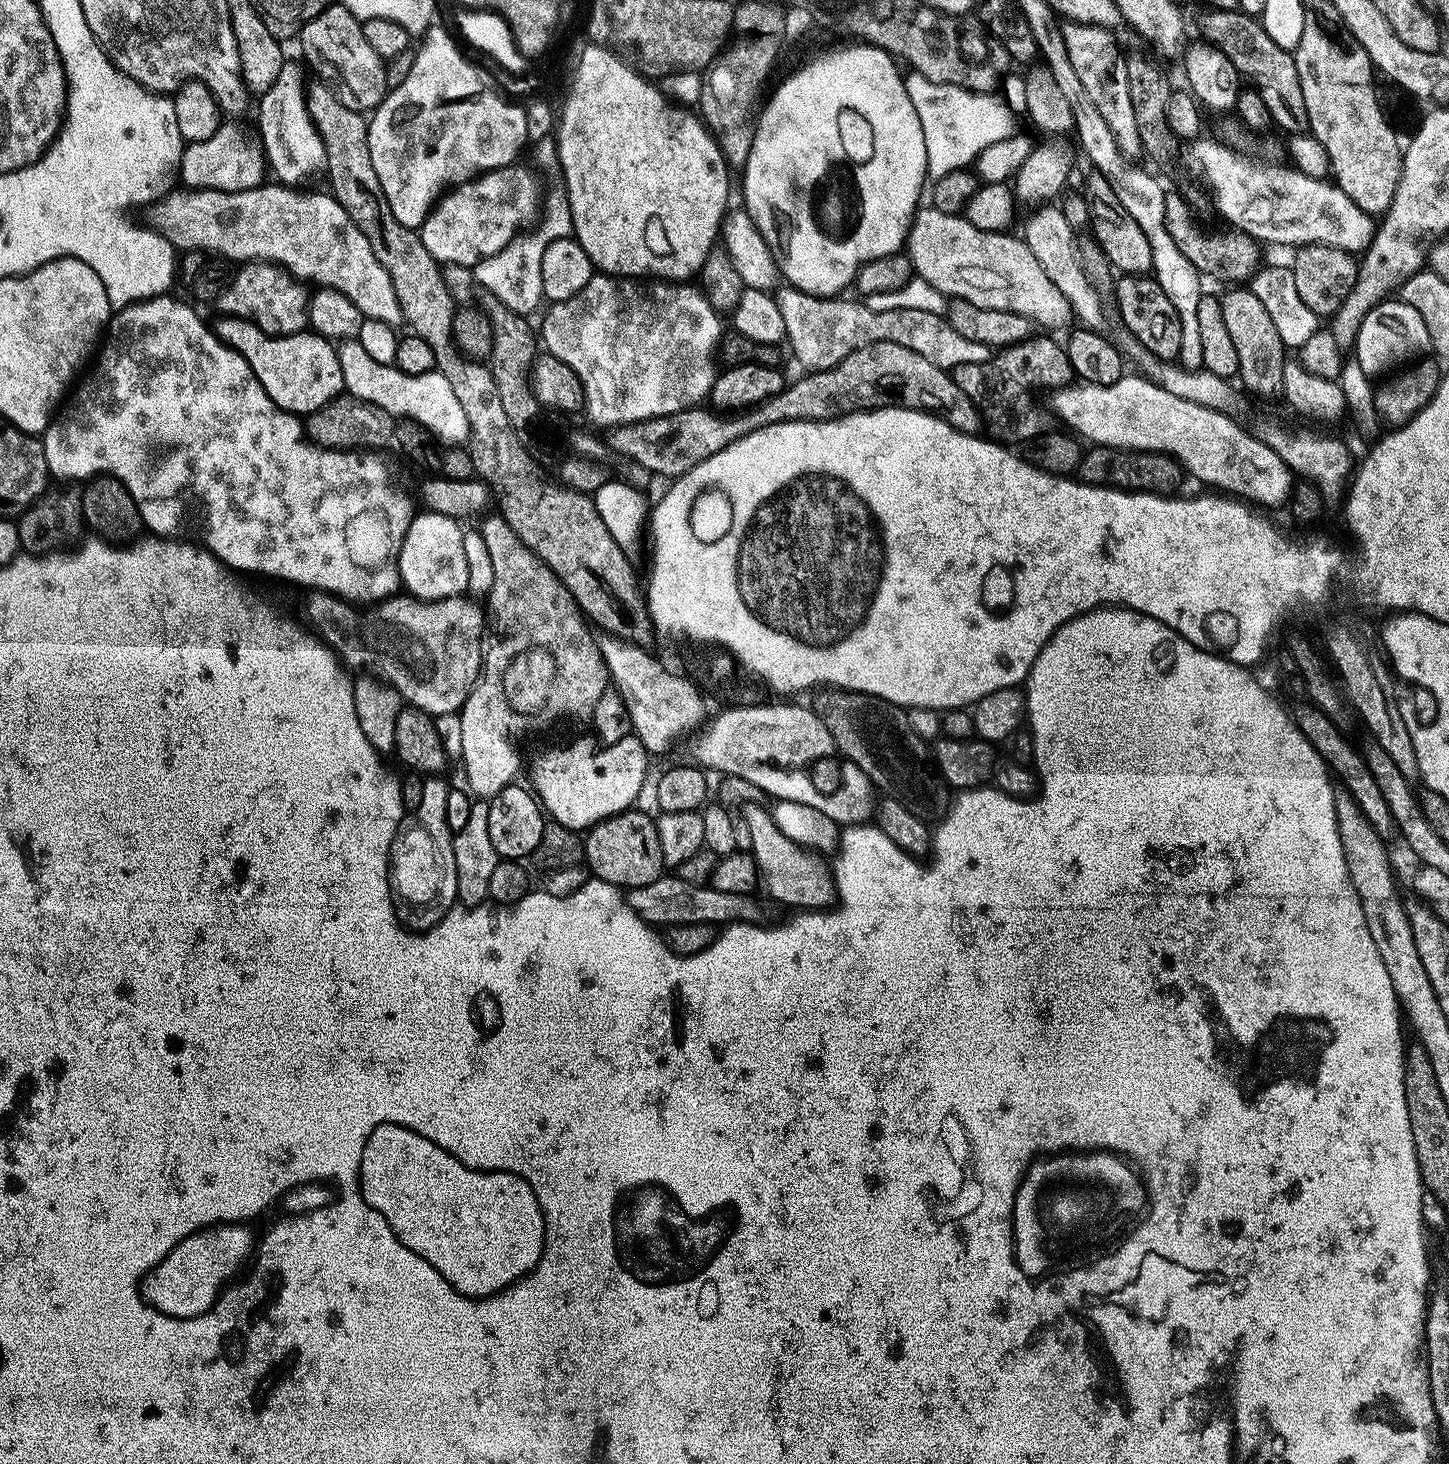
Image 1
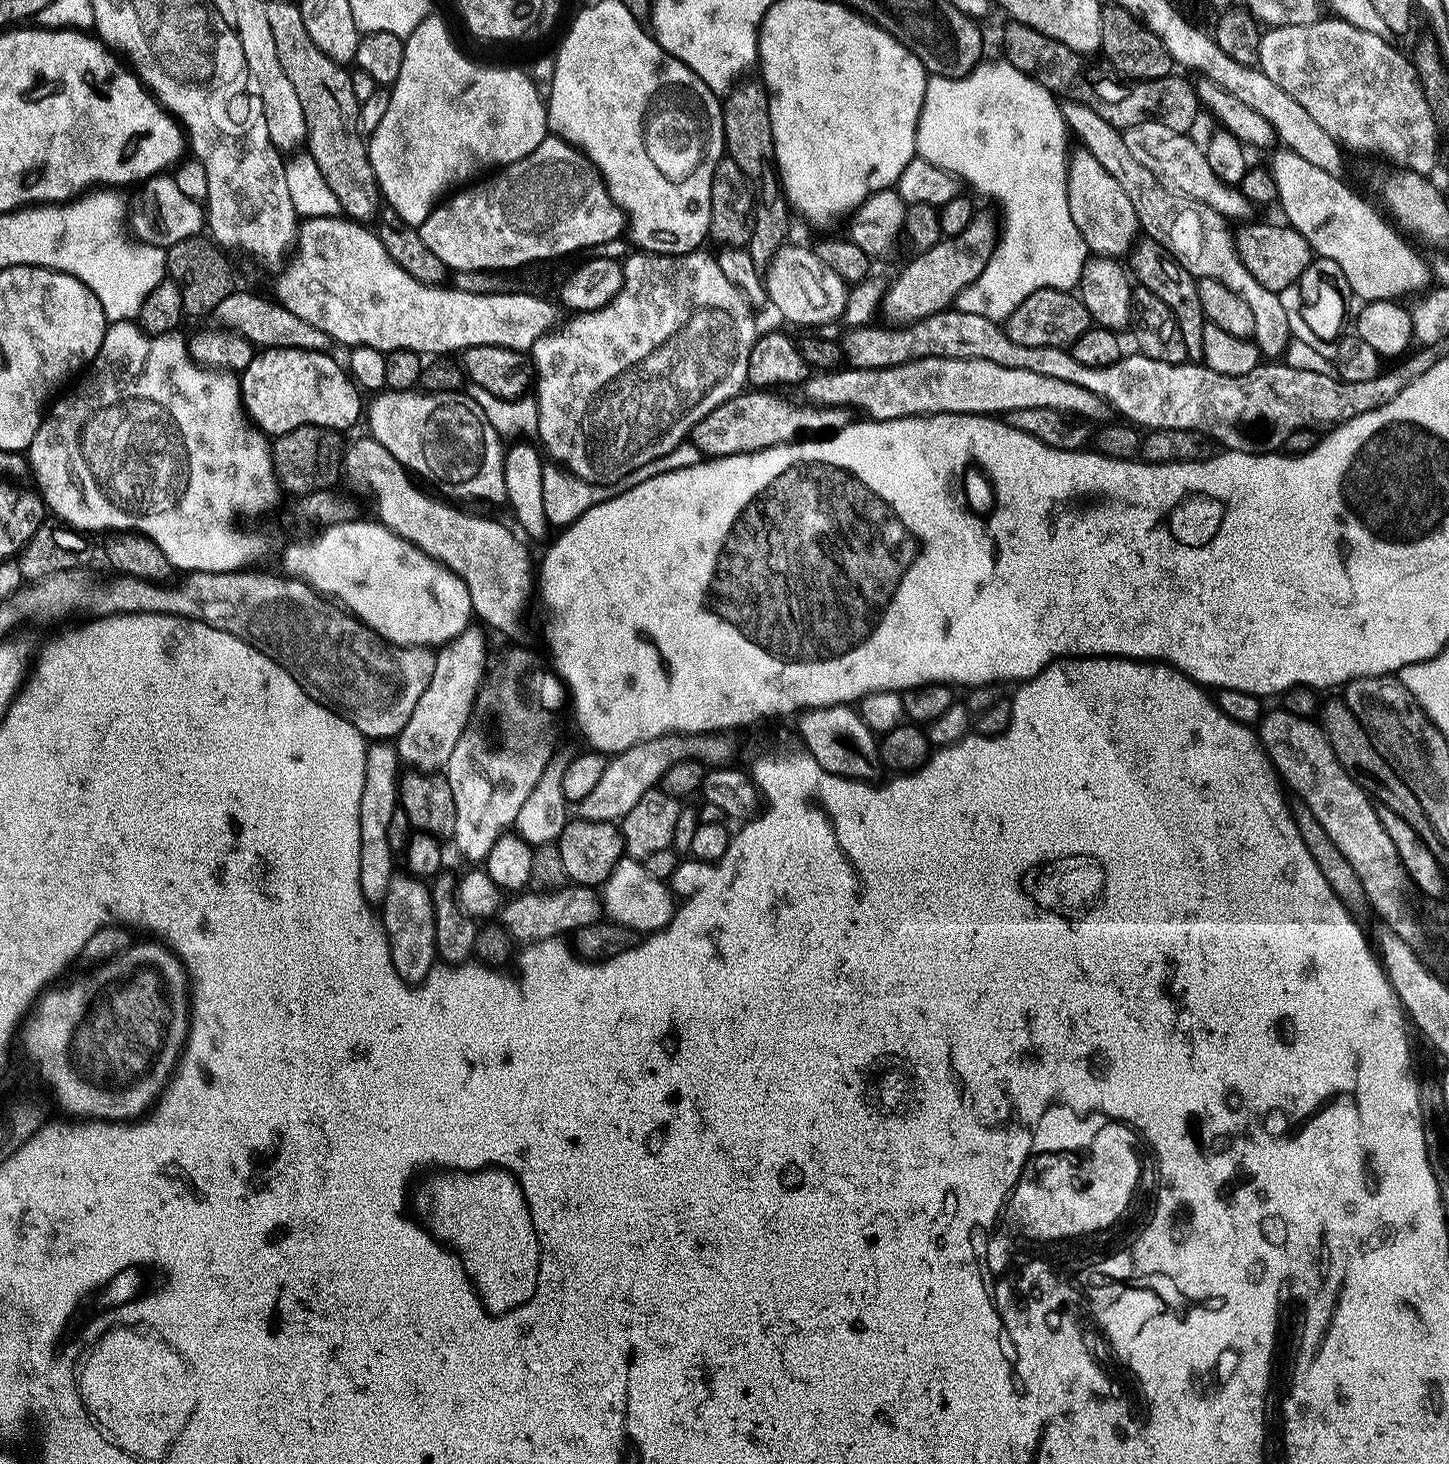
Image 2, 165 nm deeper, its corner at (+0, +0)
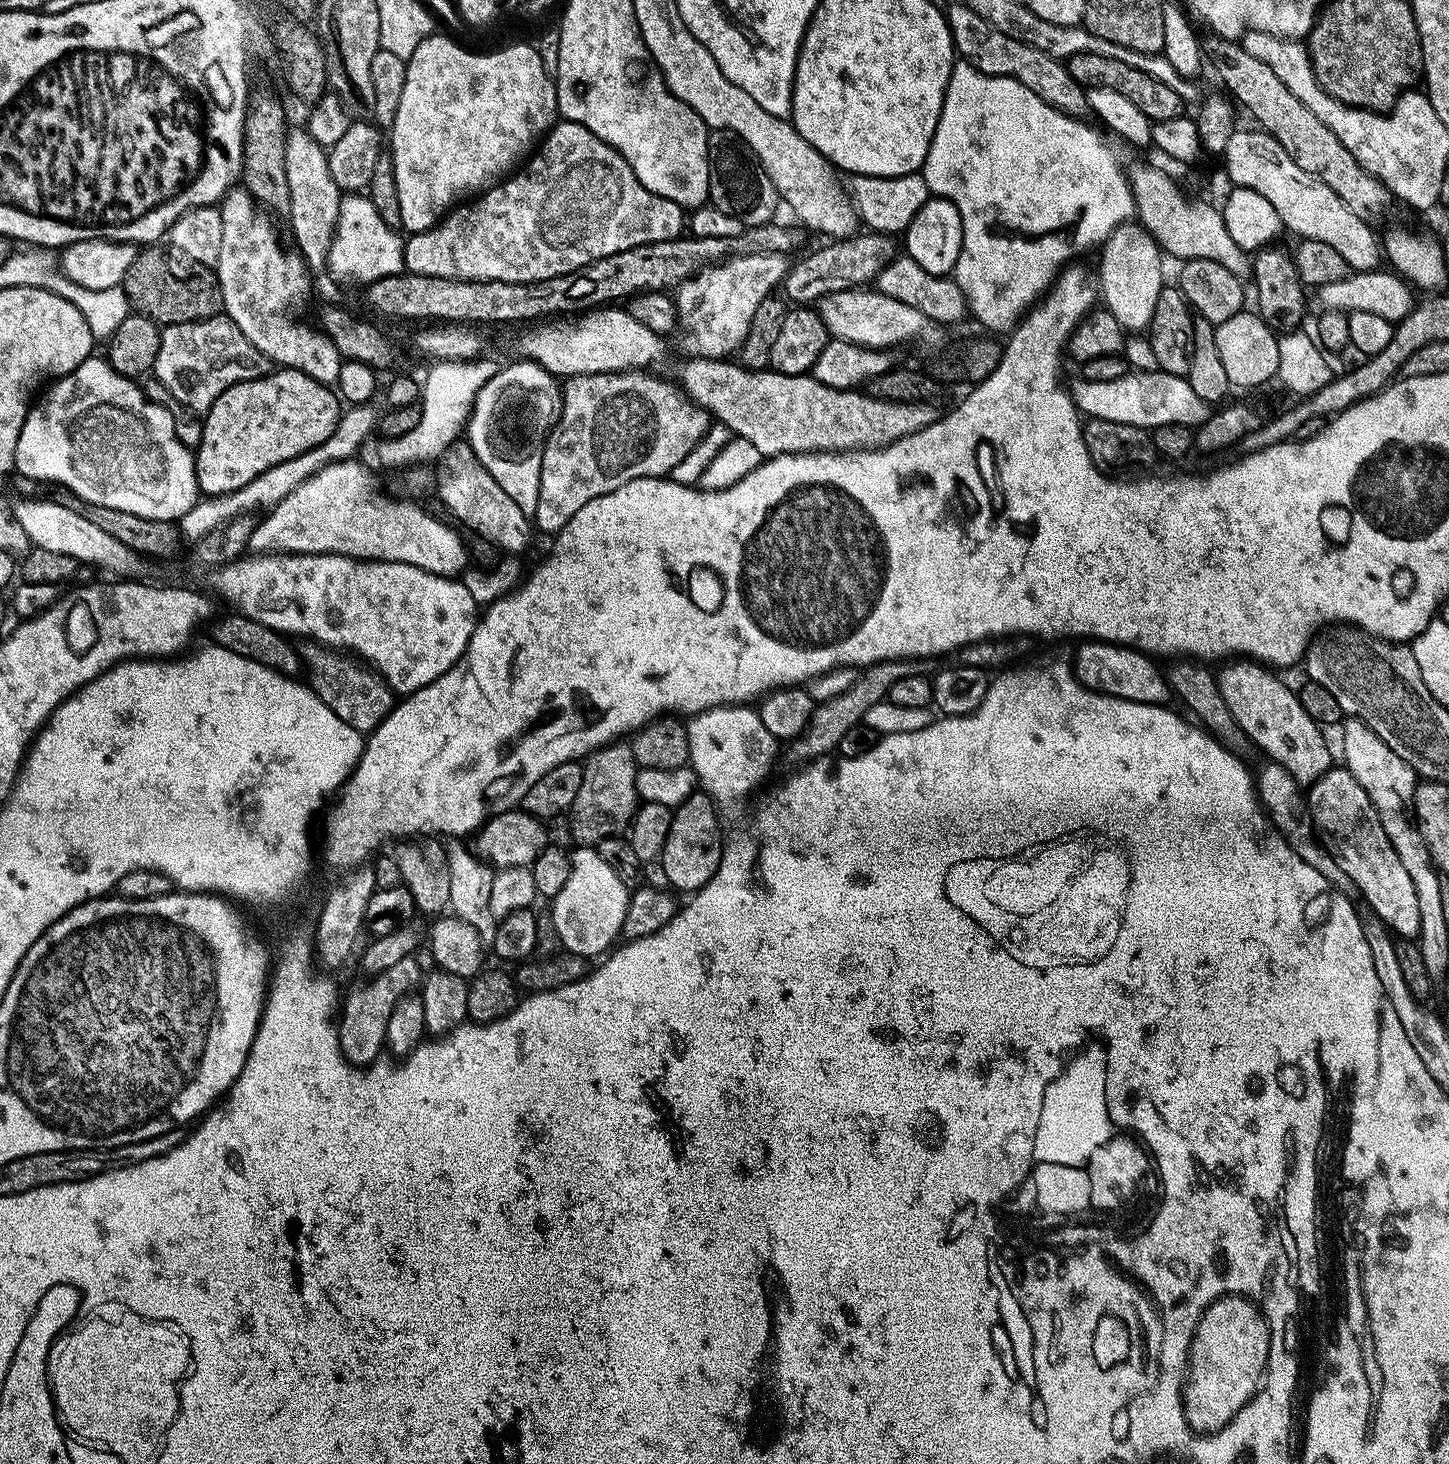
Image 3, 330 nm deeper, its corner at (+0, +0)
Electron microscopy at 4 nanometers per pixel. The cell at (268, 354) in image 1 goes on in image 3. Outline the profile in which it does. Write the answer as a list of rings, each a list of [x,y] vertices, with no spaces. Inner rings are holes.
[[[276,370],[271,376],[264,376],[260,380],[236,384],[216,400],[203,421],[204,437],[195,453],[196,477],[201,493],[205,497],[224,496],[250,486],[272,467],[298,459],[300,455],[322,446],[334,434],[341,417],[341,397],[329,385],[320,384],[301,372]]]

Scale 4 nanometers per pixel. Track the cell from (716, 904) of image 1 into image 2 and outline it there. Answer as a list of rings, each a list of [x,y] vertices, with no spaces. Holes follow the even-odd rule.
[[[569,886],[558,892],[530,895],[517,895],[513,904],[512,901],[505,903],[498,913],[499,923],[517,945],[531,946],[541,944],[544,940],[564,938],[576,933],[580,928],[601,923],[602,900],[593,889]]]

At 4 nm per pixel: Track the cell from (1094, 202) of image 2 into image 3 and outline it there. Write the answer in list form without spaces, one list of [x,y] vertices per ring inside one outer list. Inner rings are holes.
[[[1129,222],[1120,227],[1102,245],[1100,254],[1100,286],[1098,282],[1098,288],[1100,292],[1104,291],[1104,298],[1102,294],[1103,307],[1110,314],[1114,314],[1114,318],[1118,318],[1125,333],[1147,333],[1152,327],[1158,298],[1166,287],[1165,257],[1162,255],[1160,245],[1139,223]]]

